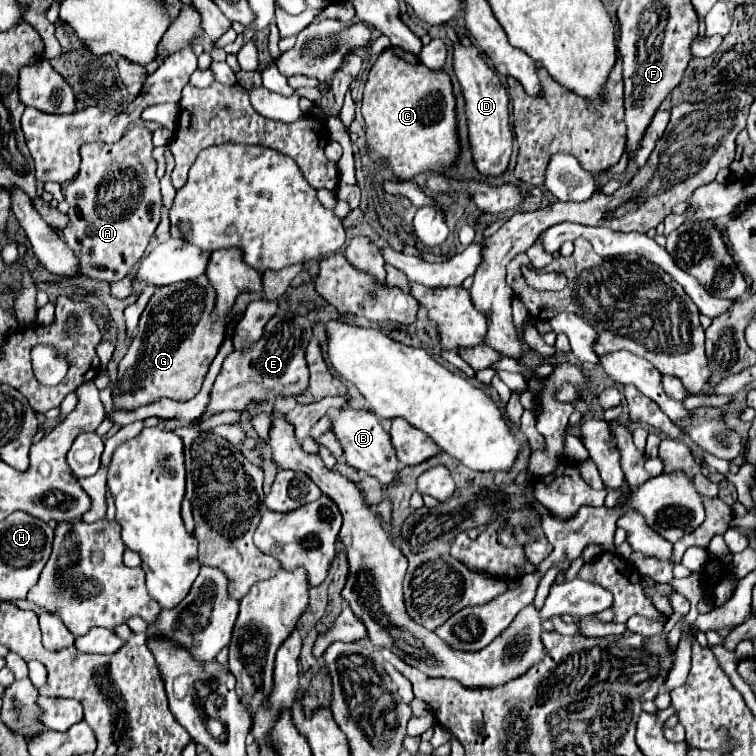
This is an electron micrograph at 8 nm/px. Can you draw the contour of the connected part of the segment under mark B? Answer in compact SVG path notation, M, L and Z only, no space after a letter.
M346 405L332 419L332 427L334 427L336 437L342 443L342 449L344 449L344 455L348 457L348 465L350 467L354 467L356 471L362 471L362 473L368 473L368 475L376 477L384 485L390 485L396 479L396 475L398 475L402 465L398 463L398 457L396 457L396 451L392 447L388 431L384 429L382 421L374 413L356 411L350 405Z

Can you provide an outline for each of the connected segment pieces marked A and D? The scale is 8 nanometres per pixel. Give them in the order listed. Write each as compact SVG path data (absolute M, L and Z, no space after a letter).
M136 125L136 127L130 127L126 133L124 133L124 137L120 139L120 141L116 141L116 143L84 143L82 147L80 147L80 157L82 157L82 165L80 165L80 171L78 171L78 175L68 183L68 187L66 187L66 201L68 201L68 205L70 205L70 209L68 209L68 225L64 227L64 239L66 239L66 243L70 245L70 249L78 255L78 259L80 259L80 263L82 263L82 275L84 277L98 277L98 279L102 279L102 281L108 281L108 283L112 283L112 281L120 281L120 279L124 279L136 265L138 265L138 261L144 257L144 251L146 251L146 247L148 247L148 243L150 243L150 239L152 239L152 235L154 235L154 231L156 231L156 227L158 227L158 223L160 223L160 209L162 209L162 193L160 193L160 181L158 181L158 177L156 177L156 159L154 159L154 155L152 155L152 151L154 151L154 145L152 145L152 131L148 129L148 127L142 127L142 125Z
M448 27L446 33L450 41L454 41L454 73L460 81L462 95L466 99L466 119L468 119L468 133L470 133L470 147L474 157L474 167L484 177L498 177L508 169L510 155L512 155L512 129L510 129L510 113L508 113L508 95L500 83L500 77L486 65L480 57L480 51L470 45L462 47L456 33Z

